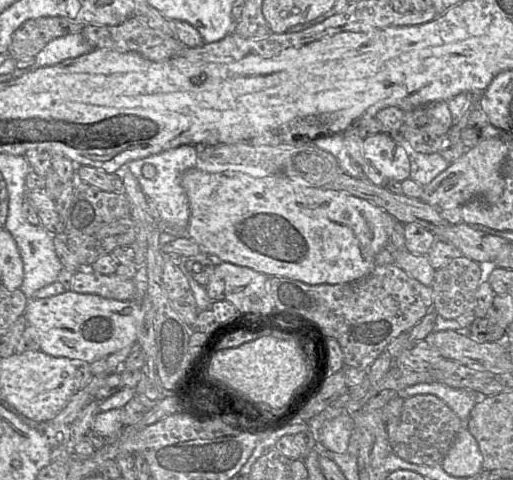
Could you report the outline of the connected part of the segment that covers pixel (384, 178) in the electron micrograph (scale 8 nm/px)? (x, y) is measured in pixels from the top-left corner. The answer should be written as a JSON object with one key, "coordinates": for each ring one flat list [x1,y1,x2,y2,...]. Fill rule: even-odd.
{"coordinates":[[386,133,363,140,362,165,359,166,363,177,378,186,410,178,410,159,405,147]]}

